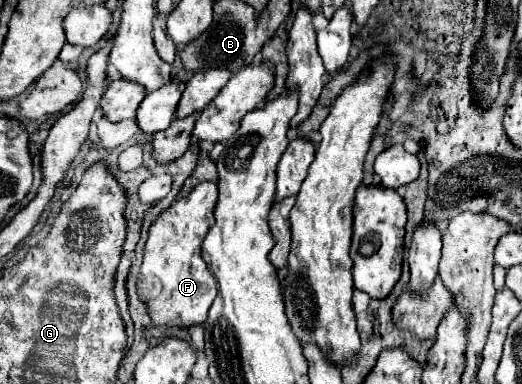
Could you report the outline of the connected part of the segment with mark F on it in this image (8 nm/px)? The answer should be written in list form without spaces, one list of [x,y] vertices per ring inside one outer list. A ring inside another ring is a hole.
[[[200,182],[188,196],[176,200],[150,226],[144,248],[144,262],[138,276],[138,296],[148,306],[154,326],[202,324],[216,298],[216,278],[202,258],[202,242],[214,220],[218,200],[216,182]]]

